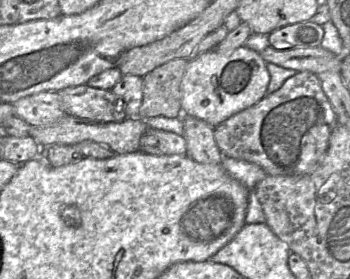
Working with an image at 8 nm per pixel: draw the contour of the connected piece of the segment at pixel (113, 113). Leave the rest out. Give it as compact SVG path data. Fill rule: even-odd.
M82 84L57 92L69 115L101 122L121 122L127 118L123 100L111 90Z

